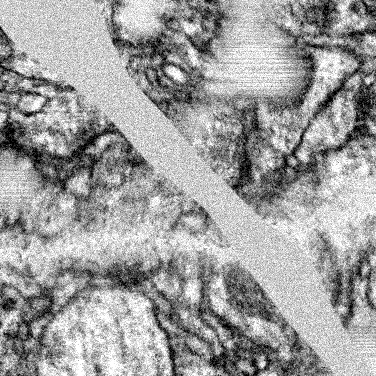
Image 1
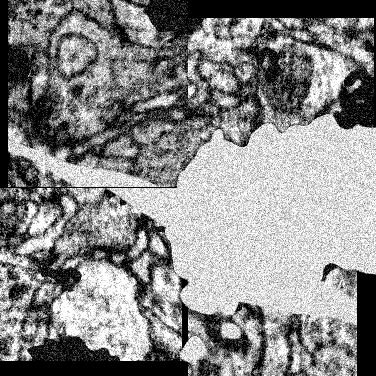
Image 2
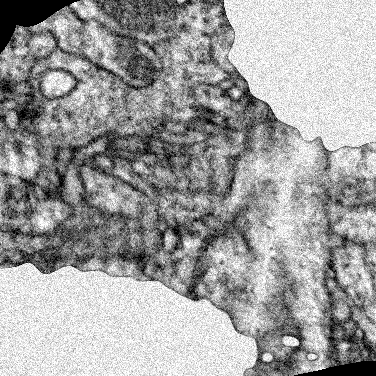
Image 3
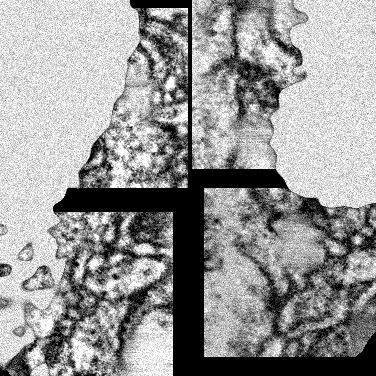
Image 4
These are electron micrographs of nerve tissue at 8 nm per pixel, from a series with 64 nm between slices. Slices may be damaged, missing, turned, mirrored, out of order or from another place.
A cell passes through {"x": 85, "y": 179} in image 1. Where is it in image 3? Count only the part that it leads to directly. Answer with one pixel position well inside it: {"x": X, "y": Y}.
{"x": 123, "y": 170}

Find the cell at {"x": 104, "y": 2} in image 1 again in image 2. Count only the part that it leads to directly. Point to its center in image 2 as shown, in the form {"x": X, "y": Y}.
{"x": 89, "y": 0}

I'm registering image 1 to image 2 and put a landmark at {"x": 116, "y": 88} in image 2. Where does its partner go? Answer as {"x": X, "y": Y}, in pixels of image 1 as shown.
{"x": 76, "y": 120}

